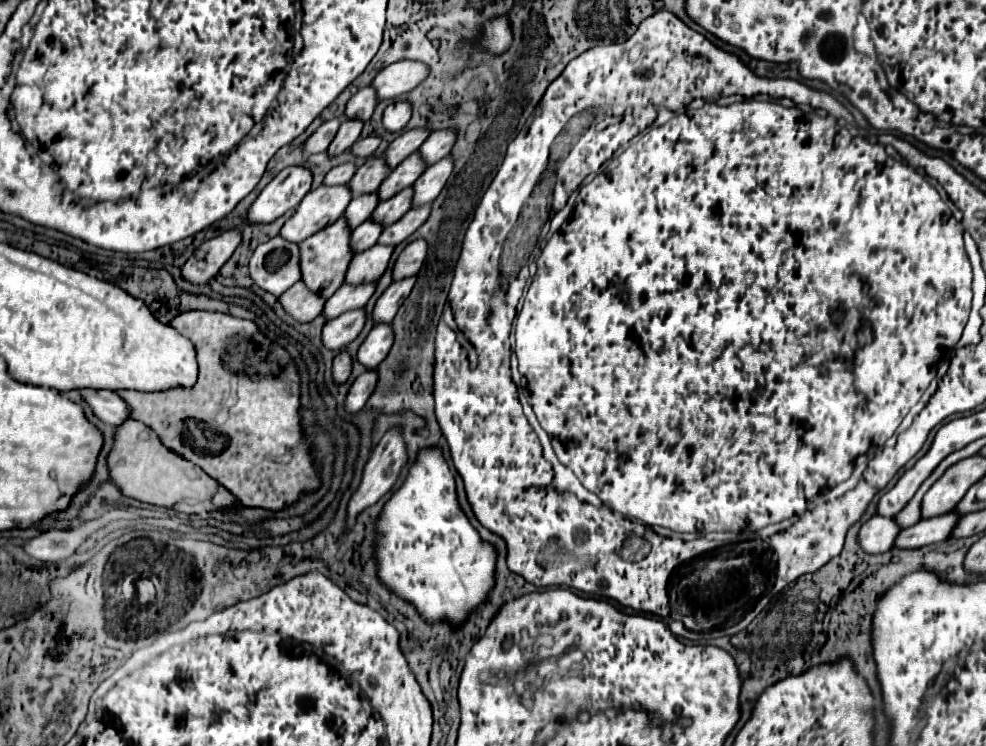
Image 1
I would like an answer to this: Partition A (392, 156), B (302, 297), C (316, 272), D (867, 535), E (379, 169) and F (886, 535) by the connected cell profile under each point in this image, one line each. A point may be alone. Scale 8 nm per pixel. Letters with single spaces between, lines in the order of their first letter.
A
B
C
D F
E

